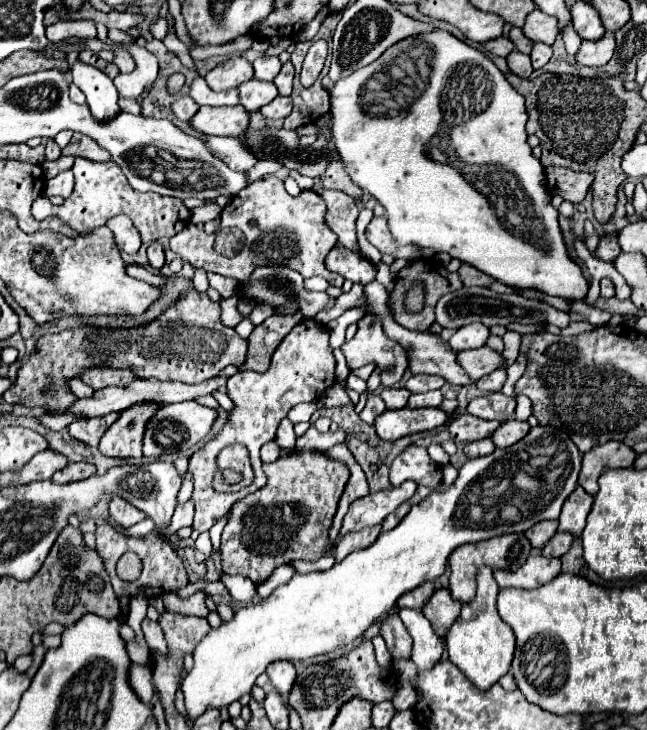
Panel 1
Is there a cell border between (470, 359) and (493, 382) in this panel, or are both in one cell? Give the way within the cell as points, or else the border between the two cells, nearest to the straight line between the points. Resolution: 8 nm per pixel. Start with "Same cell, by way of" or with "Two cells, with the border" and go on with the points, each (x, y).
Two cells, with the border (475, 383), (478, 382), (480, 378), (483, 378), (484, 376), (487, 376), (488, 374), (494, 372), (494, 370), (503, 367)

